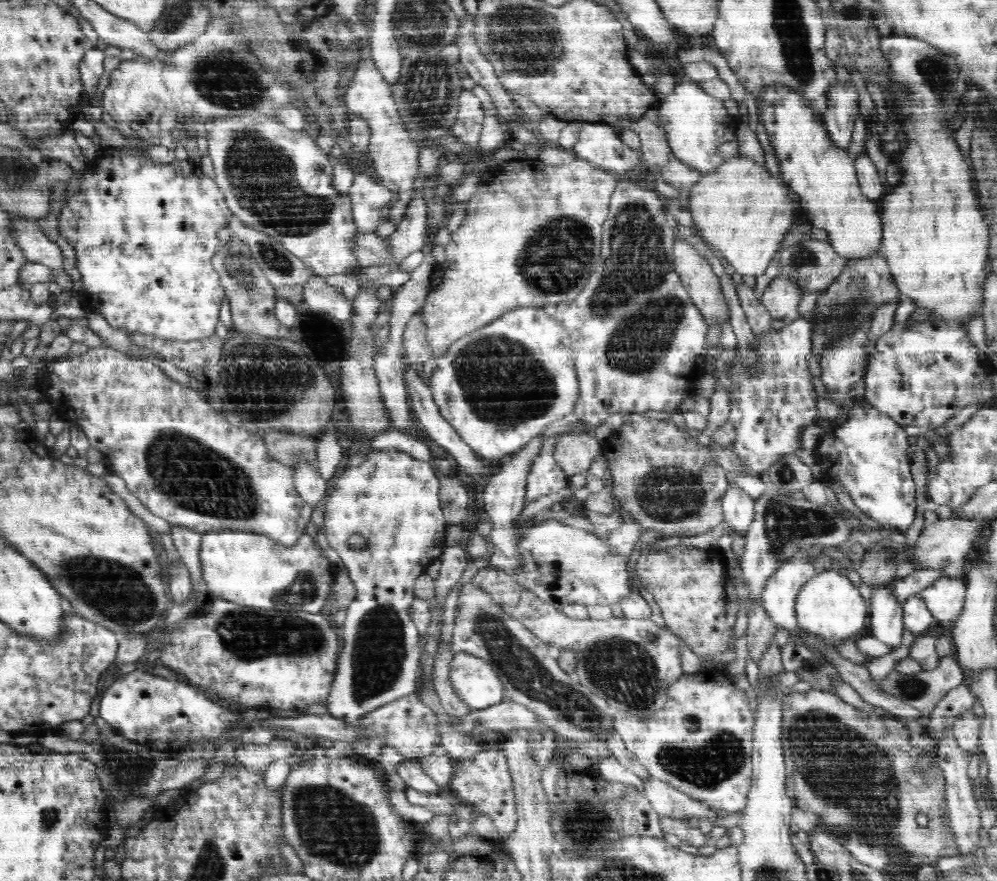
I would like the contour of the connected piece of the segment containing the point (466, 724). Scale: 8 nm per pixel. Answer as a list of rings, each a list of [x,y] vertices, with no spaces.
[[[504,699],[494,706],[480,710],[470,710],[468,716],[458,718],[456,731],[466,735],[471,732],[471,725],[499,731],[500,734],[515,729],[544,730],[544,722],[529,708],[510,699]]]

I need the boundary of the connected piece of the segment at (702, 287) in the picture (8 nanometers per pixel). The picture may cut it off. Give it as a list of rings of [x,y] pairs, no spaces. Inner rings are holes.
[[[675,237],[673,259],[675,271],[679,274],[680,282],[684,285],[694,305],[698,307],[702,318],[706,319],[707,325],[723,326],[726,323],[726,318],[728,318],[729,305],[723,295],[720,279],[714,273],[710,262],[696,250],[694,245],[690,245],[690,242],[686,241],[686,239],[680,239],[680,237]]]

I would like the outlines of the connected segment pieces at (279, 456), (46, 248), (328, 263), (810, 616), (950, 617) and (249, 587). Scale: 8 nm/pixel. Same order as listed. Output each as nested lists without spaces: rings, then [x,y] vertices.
[[[270,430],[264,436],[264,442],[270,456],[280,464],[288,467],[300,463],[317,464],[317,442],[312,438]]]
[[[16,217],[13,224],[13,239],[20,245],[26,260],[38,262],[52,269],[62,268],[62,251],[42,233],[35,220]]]
[[[246,114],[246,116],[238,116],[238,118],[228,118],[228,120],[218,120],[218,118],[210,118],[200,128],[205,131],[205,135],[209,142],[209,156],[212,159],[215,170],[215,182],[220,188],[222,195],[225,197],[225,203],[227,208],[230,209],[231,214],[237,216],[244,224],[253,227],[275,238],[281,245],[288,251],[294,254],[296,258],[304,261],[311,269],[314,275],[327,277],[331,274],[342,274],[348,271],[350,266],[356,266],[356,253],[350,245],[350,240],[358,234],[359,230],[354,223],[354,219],[351,214],[350,198],[349,196],[343,196],[340,192],[334,189],[334,171],[333,160],[330,156],[324,152],[317,145],[315,131],[294,131],[286,128],[282,122],[278,120],[272,120],[272,118],[266,118],[262,114]]]
[[[835,570],[817,573],[806,581],[796,598],[795,611],[800,628],[808,630],[812,635],[836,640],[852,639],[866,626],[869,618],[859,587],[852,584],[846,574]]]
[[[942,577],[934,580],[929,588],[923,589],[919,596],[933,614],[935,620],[954,626],[960,612],[965,608],[967,582],[965,577]]]
[[[211,531],[202,536],[199,554],[202,578],[211,596],[266,610],[295,608],[312,614],[327,613],[336,568],[307,533],[298,544],[288,547],[254,532]]]

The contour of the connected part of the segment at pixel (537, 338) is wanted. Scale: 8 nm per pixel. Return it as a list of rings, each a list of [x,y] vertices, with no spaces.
[[[526,306],[514,308],[510,312],[502,313],[496,320],[492,320],[490,324],[486,324],[483,328],[478,328],[470,332],[468,335],[462,336],[456,342],[452,343],[440,356],[436,358],[435,371],[429,378],[429,389],[433,392],[434,402],[438,405],[441,415],[453,425],[458,436],[465,440],[465,443],[478,455],[488,460],[499,459],[506,454],[514,455],[520,448],[524,448],[534,436],[539,436],[548,428],[550,422],[562,420],[562,418],[572,418],[574,413],[574,402],[578,400],[578,377],[574,368],[575,354],[573,351],[573,344],[570,335],[563,328],[560,322],[556,321],[554,317],[550,318],[542,307]]]

